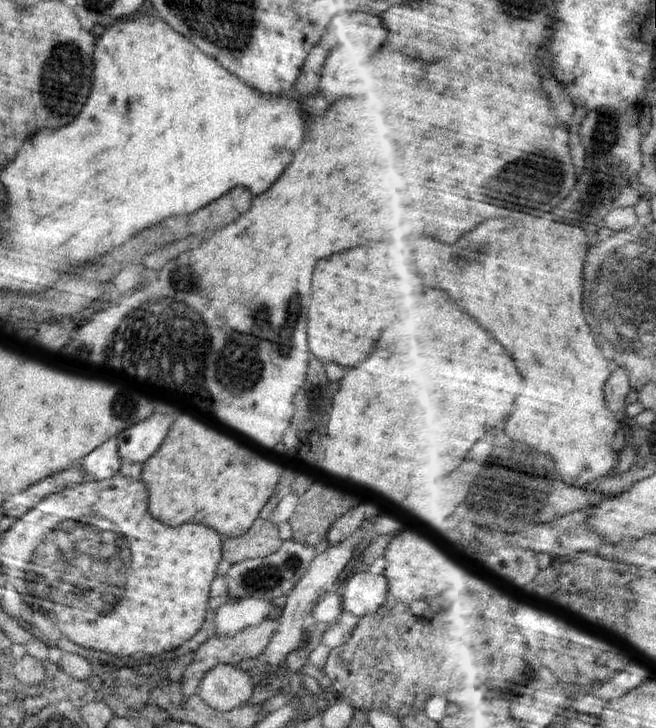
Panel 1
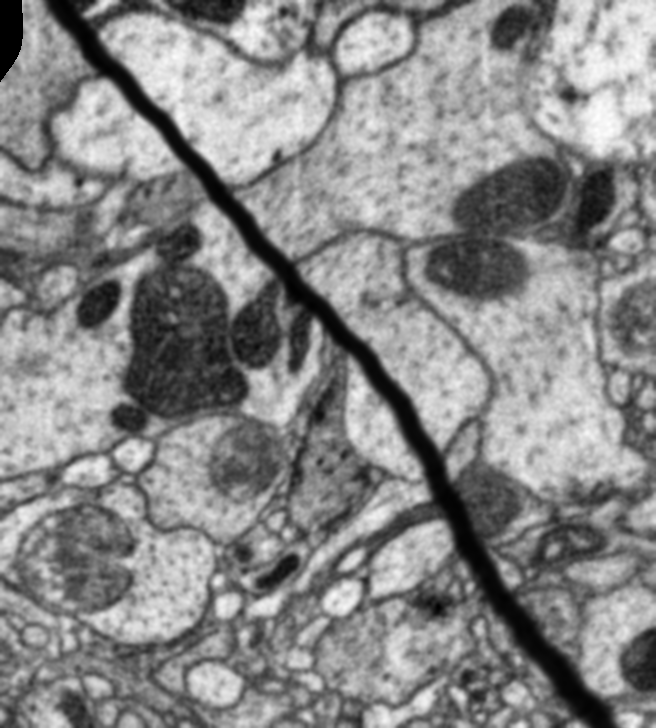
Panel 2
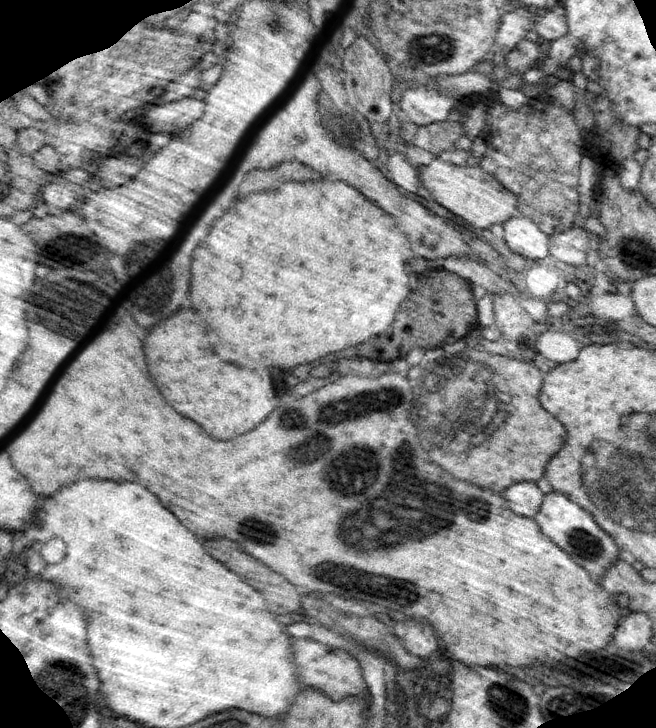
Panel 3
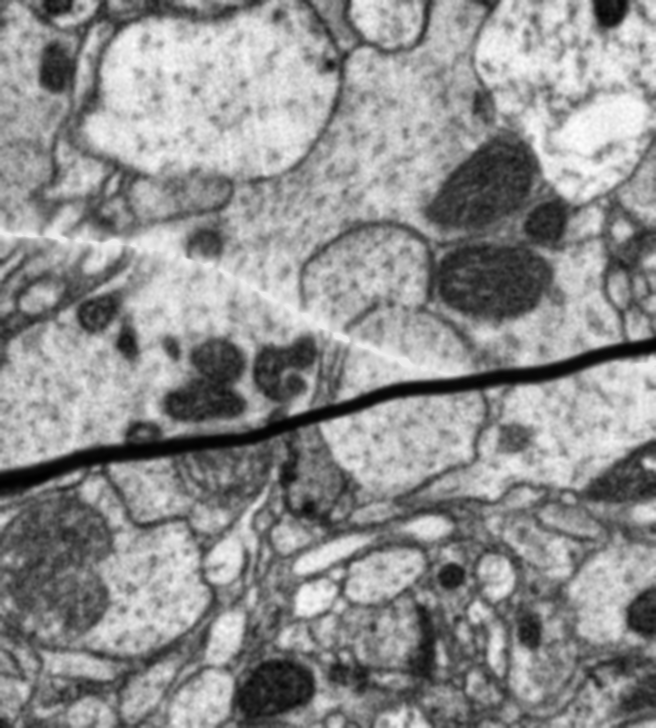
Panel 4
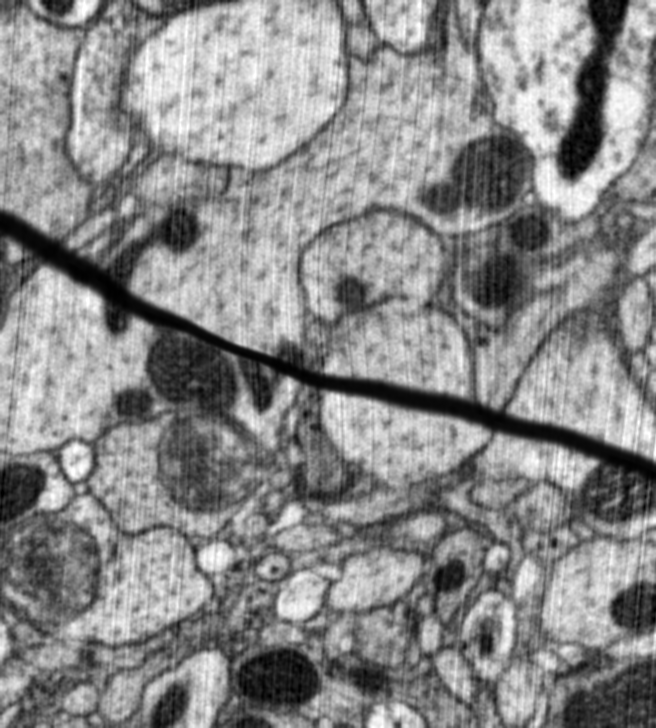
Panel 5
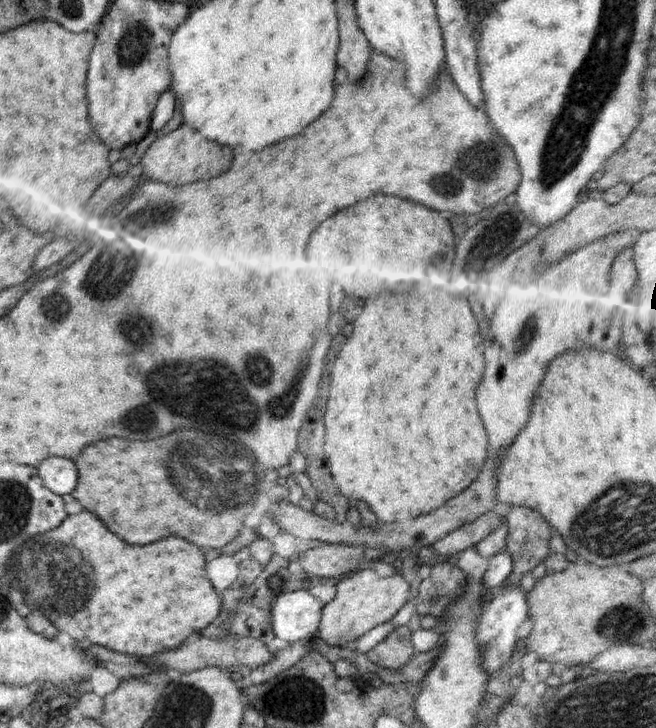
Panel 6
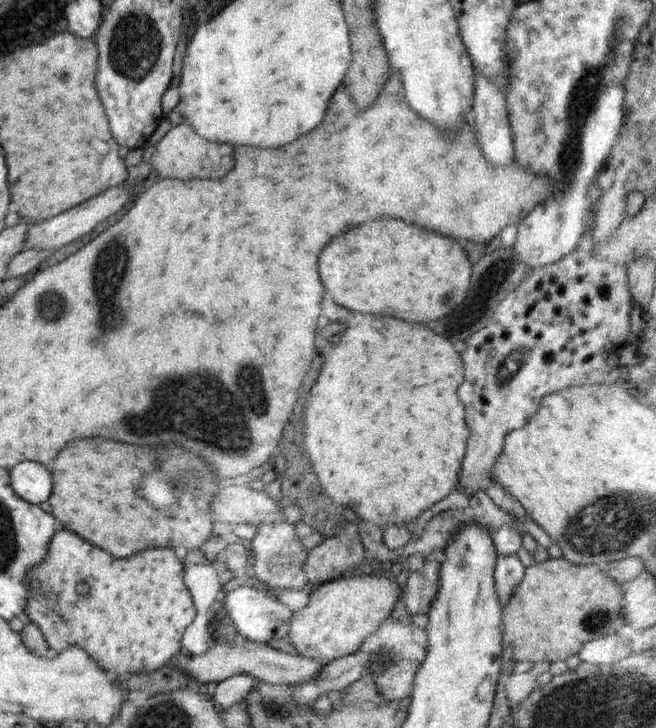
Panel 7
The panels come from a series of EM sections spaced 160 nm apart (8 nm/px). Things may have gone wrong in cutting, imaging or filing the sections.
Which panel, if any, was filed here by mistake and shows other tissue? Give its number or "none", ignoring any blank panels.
none

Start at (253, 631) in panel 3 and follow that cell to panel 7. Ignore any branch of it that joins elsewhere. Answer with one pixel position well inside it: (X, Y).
(255, 76)

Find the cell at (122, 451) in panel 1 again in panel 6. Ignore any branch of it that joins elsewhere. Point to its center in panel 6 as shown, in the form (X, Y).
(60, 473)

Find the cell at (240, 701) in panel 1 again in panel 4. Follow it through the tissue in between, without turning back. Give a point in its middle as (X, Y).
(206, 701)

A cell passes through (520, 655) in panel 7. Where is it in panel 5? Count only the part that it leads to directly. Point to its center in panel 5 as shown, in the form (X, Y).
(597, 594)

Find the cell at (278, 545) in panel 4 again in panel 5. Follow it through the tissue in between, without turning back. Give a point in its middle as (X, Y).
(314, 536)

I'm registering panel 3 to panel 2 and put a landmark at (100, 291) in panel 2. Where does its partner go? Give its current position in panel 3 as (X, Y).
(397, 592)

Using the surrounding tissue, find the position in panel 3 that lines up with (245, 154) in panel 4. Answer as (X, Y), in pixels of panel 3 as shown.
(170, 542)

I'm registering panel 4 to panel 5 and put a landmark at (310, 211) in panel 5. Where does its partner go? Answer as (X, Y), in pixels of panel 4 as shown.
(311, 224)

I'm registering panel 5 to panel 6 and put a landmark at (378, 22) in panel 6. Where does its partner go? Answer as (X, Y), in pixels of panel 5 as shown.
(395, 24)

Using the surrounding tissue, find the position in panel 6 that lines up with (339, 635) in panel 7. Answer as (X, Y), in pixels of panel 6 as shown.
(349, 629)

